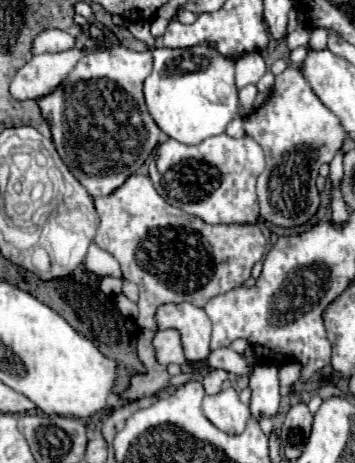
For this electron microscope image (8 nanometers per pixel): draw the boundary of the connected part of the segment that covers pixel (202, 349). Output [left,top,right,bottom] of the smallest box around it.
[156,302,212,362]

